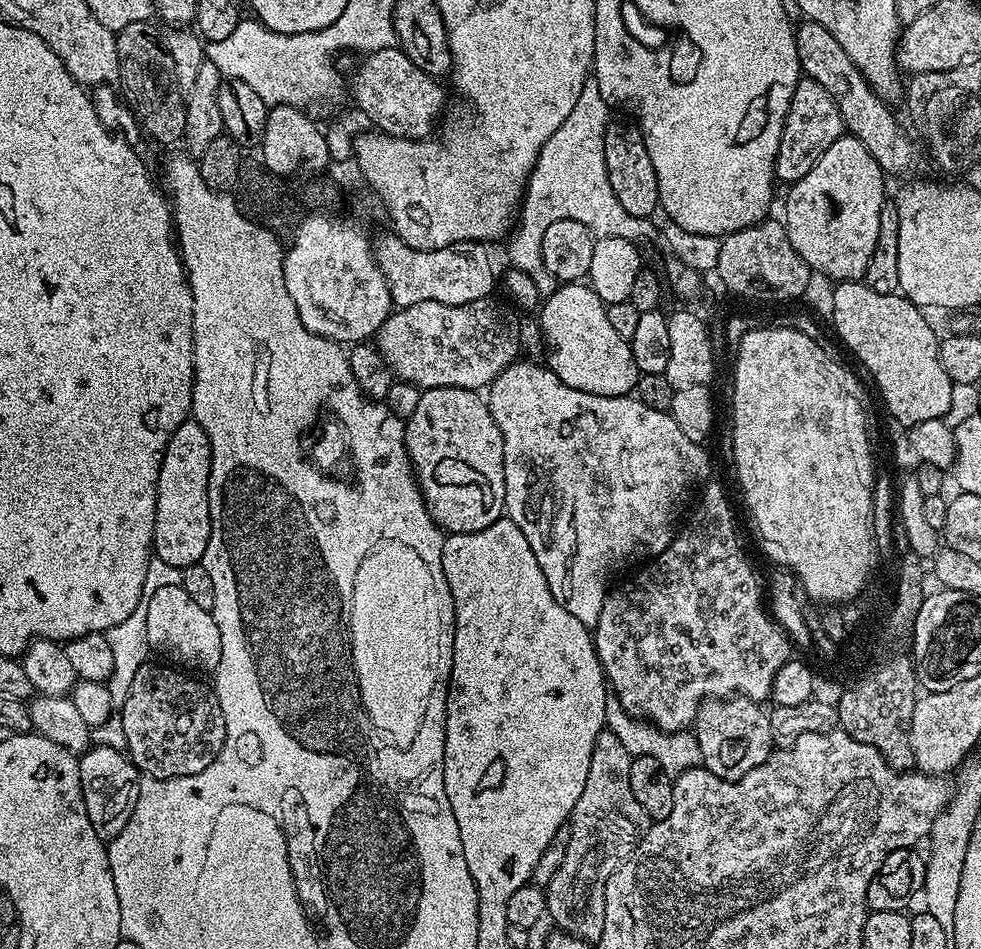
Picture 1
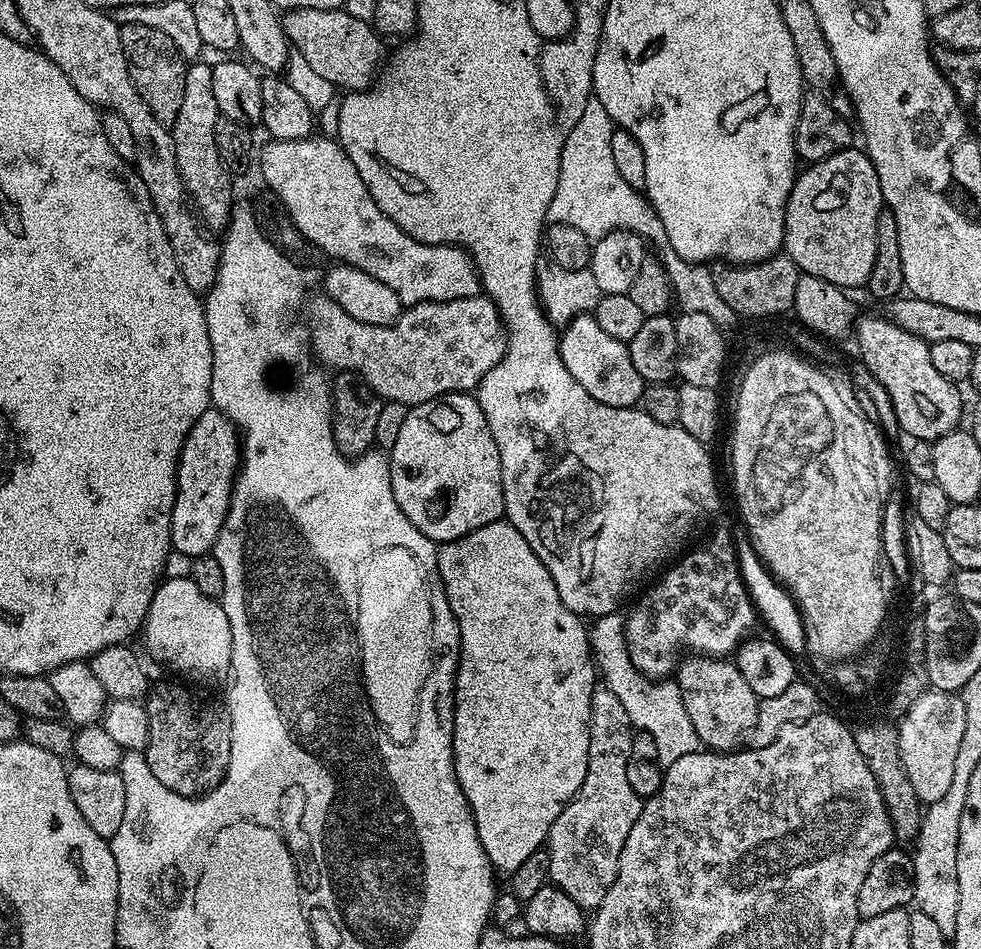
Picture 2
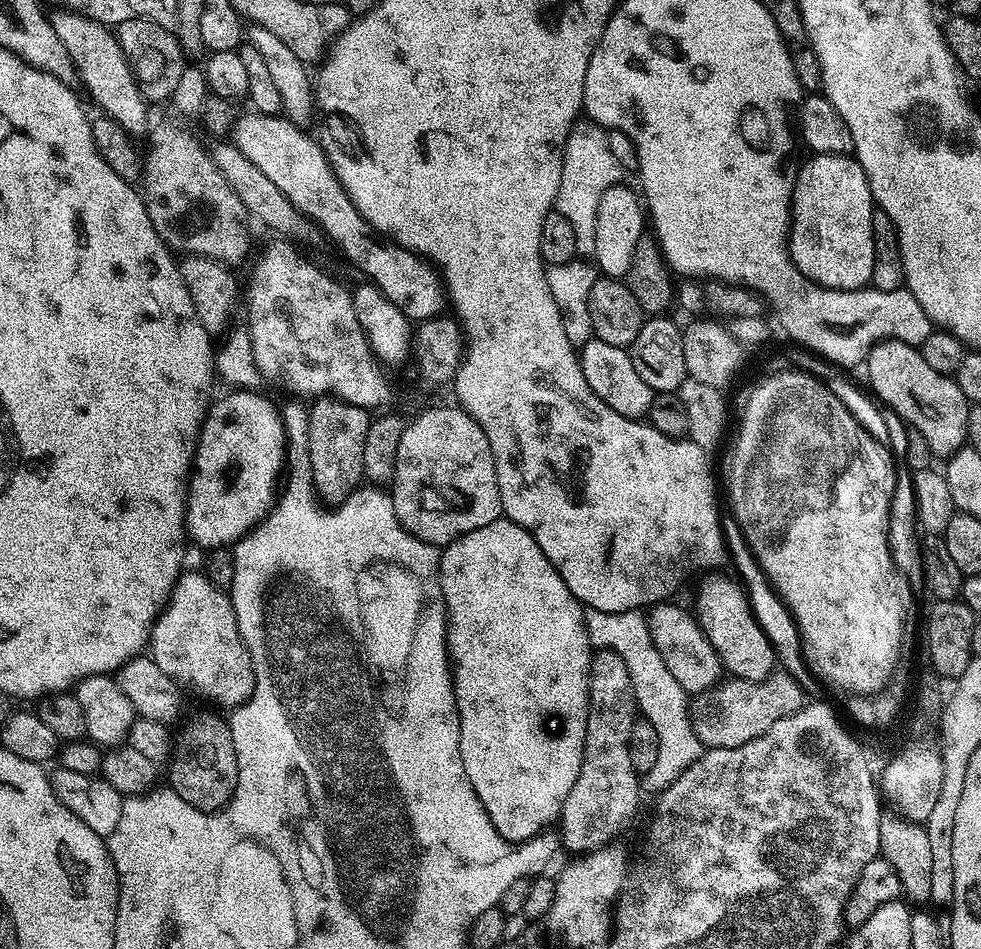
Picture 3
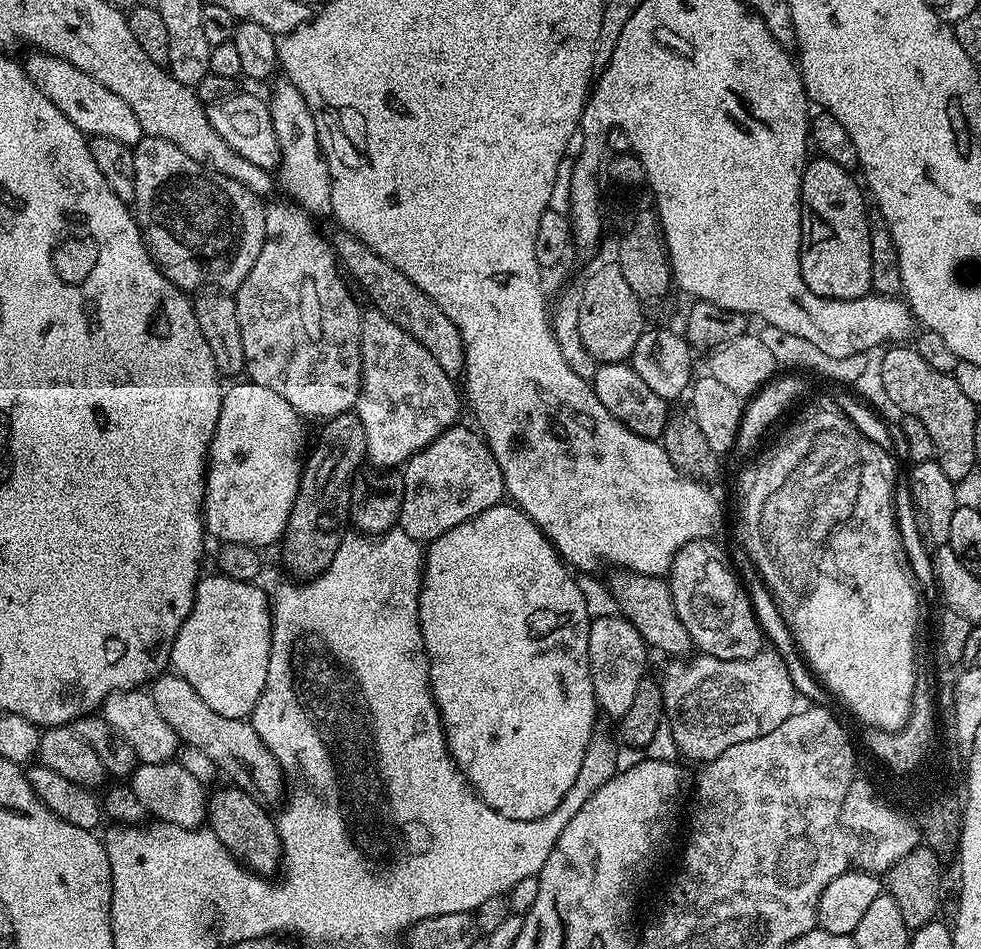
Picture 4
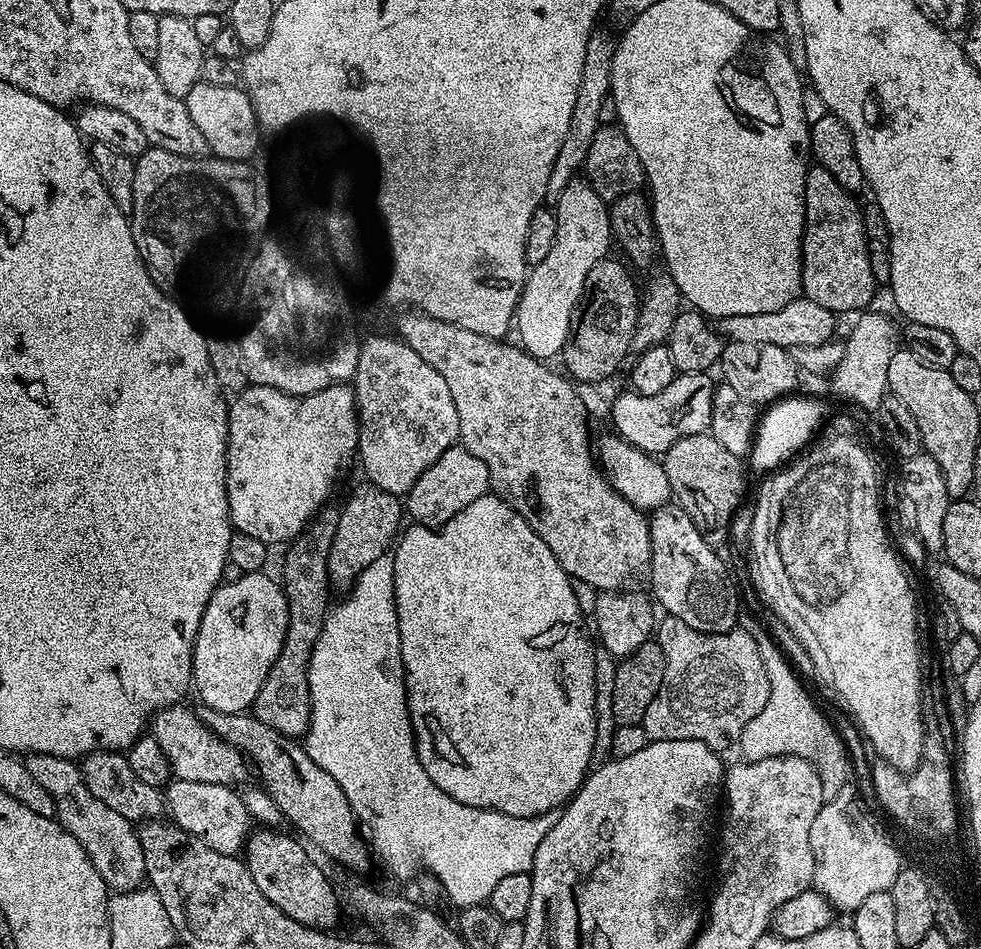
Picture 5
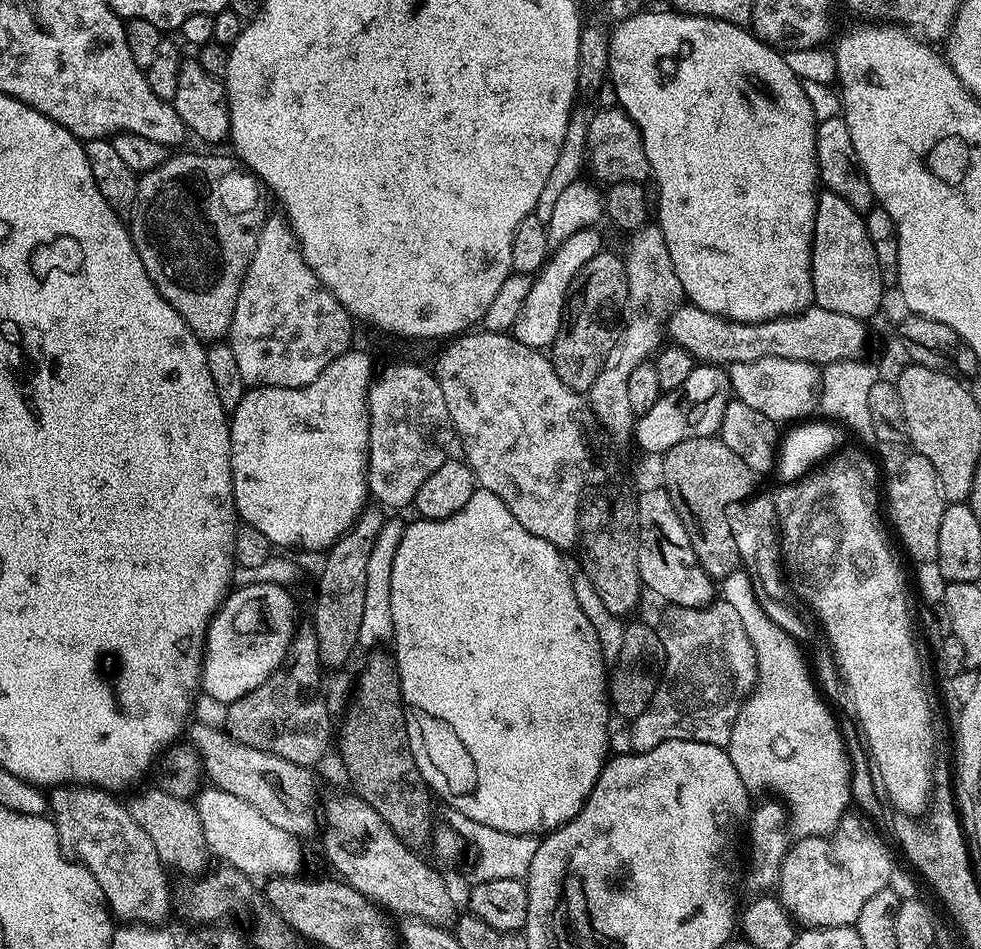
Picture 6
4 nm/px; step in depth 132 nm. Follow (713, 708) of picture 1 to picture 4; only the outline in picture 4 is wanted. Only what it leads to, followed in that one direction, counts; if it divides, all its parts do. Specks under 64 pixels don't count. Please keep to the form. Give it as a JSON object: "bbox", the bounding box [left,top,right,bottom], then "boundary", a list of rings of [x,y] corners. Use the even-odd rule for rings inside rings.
{"bbox":[610,570,694,658],"boundary":[[[623,570],[613,573],[610,591],[616,599],[619,615],[632,623],[634,630],[638,630],[649,649],[656,651],[657,648],[658,651],[672,656],[668,658],[687,657],[693,651],[694,645],[686,626],[682,626],[682,618],[678,618],[678,610],[674,610],[674,598],[668,589],[667,579]]]}

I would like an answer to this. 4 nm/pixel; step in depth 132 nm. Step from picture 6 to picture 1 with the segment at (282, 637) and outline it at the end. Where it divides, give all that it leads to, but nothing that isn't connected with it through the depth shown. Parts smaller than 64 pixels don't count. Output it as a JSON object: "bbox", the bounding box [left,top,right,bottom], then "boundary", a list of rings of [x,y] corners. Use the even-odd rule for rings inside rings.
{"bbox":[146,584,222,673],"boundary":[[[179,584],[163,586],[147,599],[146,635],[153,653],[184,670],[211,673],[222,658],[222,638],[211,612],[202,610]]]}

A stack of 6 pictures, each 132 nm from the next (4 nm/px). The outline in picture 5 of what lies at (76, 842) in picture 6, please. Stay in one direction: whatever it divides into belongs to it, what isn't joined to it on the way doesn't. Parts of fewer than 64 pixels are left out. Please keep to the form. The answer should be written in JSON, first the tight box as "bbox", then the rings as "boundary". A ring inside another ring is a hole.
{"bbox":[23,754,146,893],"boundary":[[[28,754],[23,757],[26,770],[34,774],[34,778],[54,798],[56,807],[55,819],[86,850],[94,870],[108,883],[113,893],[133,892],[145,883],[146,862],[142,854],[140,837],[133,821],[122,818],[115,810],[110,810],[106,802],[94,798],[90,790],[86,790],[84,776],[80,773],[80,764],[74,760],[58,758],[50,754]]]}

